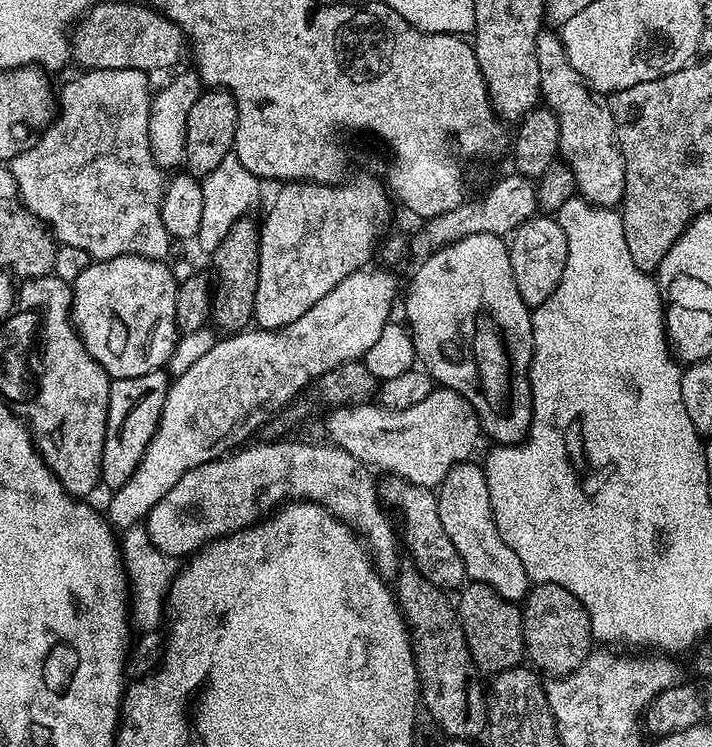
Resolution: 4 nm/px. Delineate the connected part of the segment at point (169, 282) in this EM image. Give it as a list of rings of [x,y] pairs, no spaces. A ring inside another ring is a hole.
[[[142,255],[93,261],[72,285],[73,324],[109,379],[138,377],[167,365],[178,339],[179,279],[165,261]]]

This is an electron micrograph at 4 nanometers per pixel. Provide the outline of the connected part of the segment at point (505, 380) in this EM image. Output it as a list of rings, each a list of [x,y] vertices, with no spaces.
[[[470,234],[461,240],[454,241],[453,244],[438,249],[430,256],[423,257],[419,264],[420,269],[413,274],[412,281],[408,284],[408,296],[403,297],[406,314],[408,315],[406,324],[412,334],[417,361],[439,387],[454,390],[468,399],[470,406],[474,406],[474,410],[478,414],[480,427],[487,439],[489,436],[490,439],[496,440],[492,442],[497,445],[521,443],[524,437],[527,436],[528,427],[532,421],[532,391],[528,381],[528,371],[532,361],[532,314],[528,304],[522,300],[522,296],[518,292],[518,286],[515,284],[515,276],[511,270],[509,245],[499,236]]]

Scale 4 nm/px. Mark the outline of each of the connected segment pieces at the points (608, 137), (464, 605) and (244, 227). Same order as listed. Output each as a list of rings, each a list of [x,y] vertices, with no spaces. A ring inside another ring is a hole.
[[[542,30],[538,34],[538,70],[543,103],[558,118],[558,156],[572,169],[576,179],[576,192],[599,208],[615,209],[624,198],[626,174],[620,143],[616,140],[611,103],[595,88],[590,87],[582,74],[574,70],[574,66],[570,66],[564,43],[555,31]]]
[[[465,583],[459,589],[458,595],[459,618],[465,632],[466,646],[469,647],[473,662],[479,671],[484,674],[495,674],[502,670],[521,667],[526,656],[524,618],[521,609],[485,584]]]
[[[252,218],[235,220],[232,229],[226,234],[226,238],[222,238],[211,256],[212,264],[216,267],[211,323],[224,334],[245,331],[254,320],[254,294],[258,290],[260,230],[257,221],[252,221]]]

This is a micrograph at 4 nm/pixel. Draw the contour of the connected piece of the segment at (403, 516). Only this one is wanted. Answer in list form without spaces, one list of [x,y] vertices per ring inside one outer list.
[[[389,475],[385,480],[388,481],[379,485],[379,497],[389,509],[400,511],[400,520],[404,523],[402,544],[407,555],[412,556],[421,574],[440,589],[459,589],[466,580],[464,563],[462,558],[458,558],[458,550],[454,550],[454,542],[450,542],[442,526],[442,518],[438,518],[437,493],[433,489],[411,484],[401,476]]]

